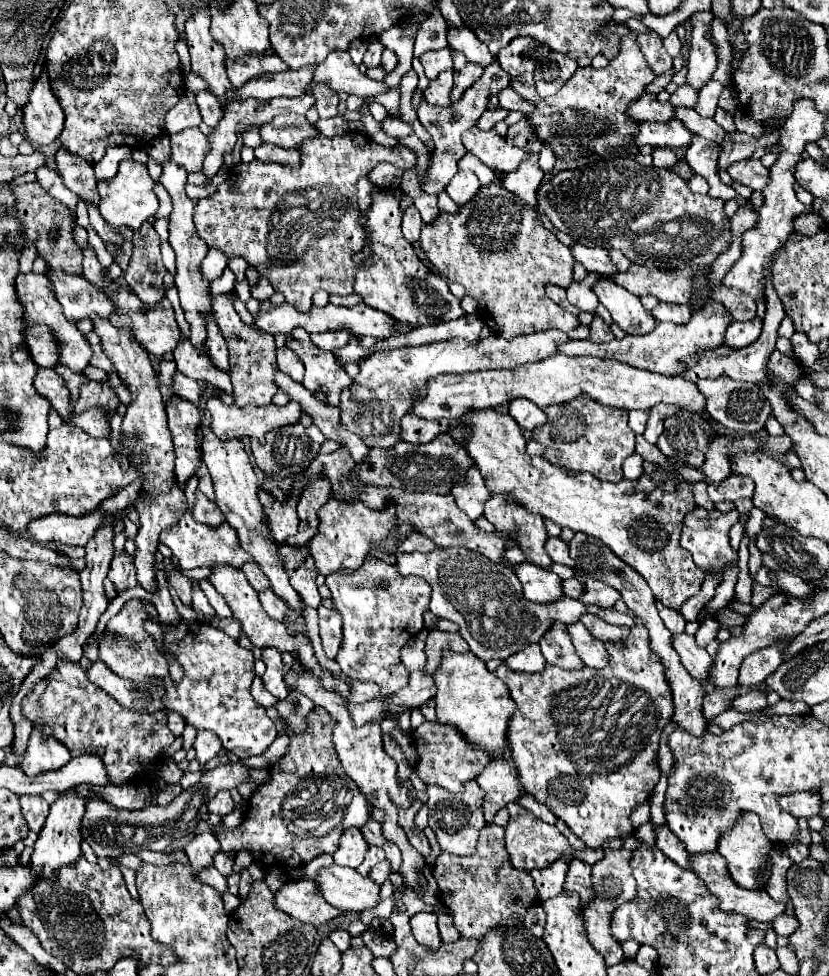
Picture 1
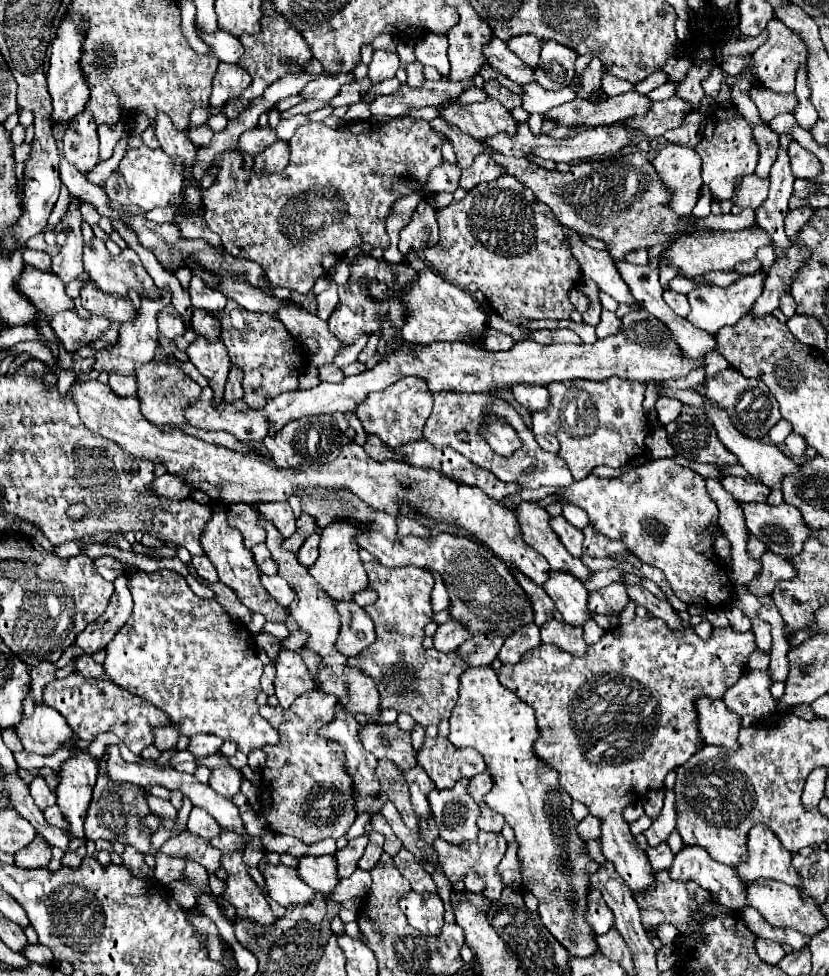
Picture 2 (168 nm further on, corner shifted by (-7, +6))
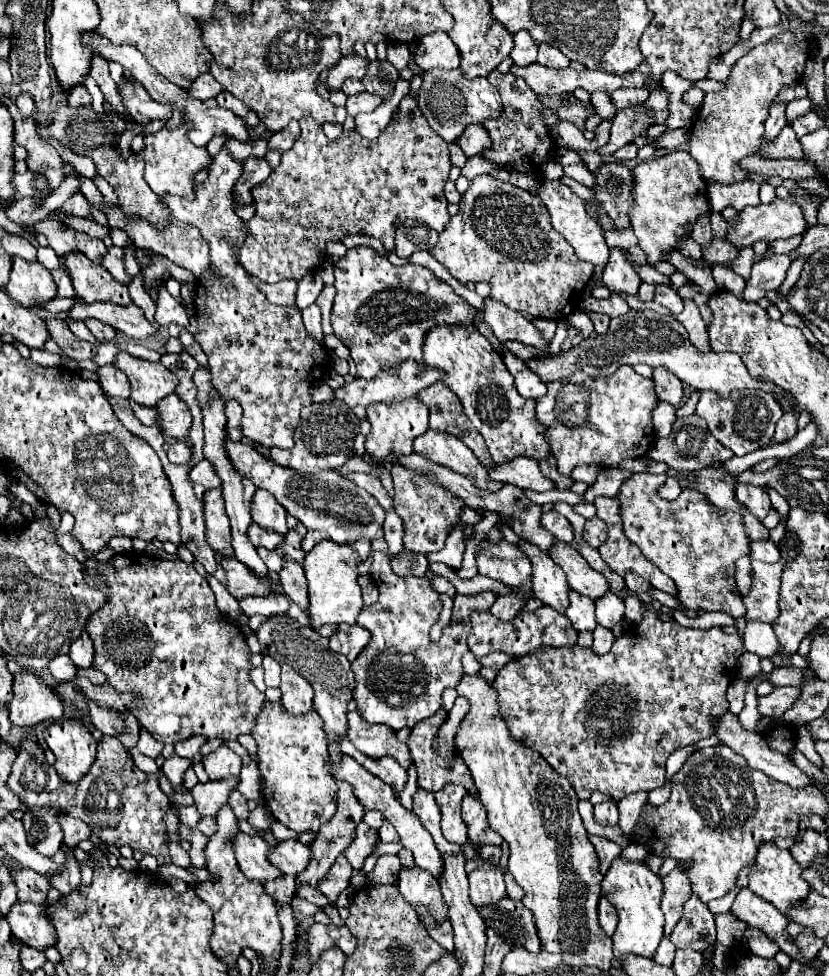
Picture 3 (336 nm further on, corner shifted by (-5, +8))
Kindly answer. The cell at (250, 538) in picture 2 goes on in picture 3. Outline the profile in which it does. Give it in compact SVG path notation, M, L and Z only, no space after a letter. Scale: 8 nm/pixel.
M252 522L248 526L248 538L250 538L250 542L254 546L264 546L268 550L278 548L280 542L282 542L282 534L276 534L276 532L272 532L272 530L264 528L264 526L258 526L256 522Z

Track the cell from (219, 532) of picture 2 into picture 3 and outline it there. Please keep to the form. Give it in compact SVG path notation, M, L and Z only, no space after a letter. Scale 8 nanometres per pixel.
M220 488L206 490L204 494L204 524L206 524L206 540L212 550L222 558L234 558L234 550L230 544L230 522L224 510L224 498Z

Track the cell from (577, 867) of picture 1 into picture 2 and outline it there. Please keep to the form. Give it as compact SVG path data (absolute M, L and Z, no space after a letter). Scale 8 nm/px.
M590 890L588 894L588 912L586 912L588 924L594 928L596 934L604 934L614 928L614 914L606 906L602 894L598 890Z

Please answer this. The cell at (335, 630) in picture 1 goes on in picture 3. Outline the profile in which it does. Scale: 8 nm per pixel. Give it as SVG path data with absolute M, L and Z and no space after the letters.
M340 624L336 634L330 636L330 648L344 654L350 662L370 642L370 632L358 624Z

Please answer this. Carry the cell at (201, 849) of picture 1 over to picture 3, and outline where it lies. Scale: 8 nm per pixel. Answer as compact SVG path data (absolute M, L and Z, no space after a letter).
M238 778L196 784L190 794L194 796L194 806L198 808L200 816L216 816L218 808L224 804L224 800L228 800L228 794L236 788L236 784Z

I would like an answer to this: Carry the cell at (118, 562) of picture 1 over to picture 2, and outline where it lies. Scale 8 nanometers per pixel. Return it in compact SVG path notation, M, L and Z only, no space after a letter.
M126 576L116 578L114 586L116 592L110 598L108 610L94 624L88 624L88 628L74 642L74 646L84 650L88 656L102 650L132 614L132 594L128 590L128 578Z

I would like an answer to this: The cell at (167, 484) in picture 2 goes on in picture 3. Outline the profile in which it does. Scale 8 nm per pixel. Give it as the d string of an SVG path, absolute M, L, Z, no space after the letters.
M208 460L198 462L190 472L188 472L188 480L192 484L202 484L206 490L210 488L220 488L220 480L216 478L216 472L212 470L212 464L208 464Z

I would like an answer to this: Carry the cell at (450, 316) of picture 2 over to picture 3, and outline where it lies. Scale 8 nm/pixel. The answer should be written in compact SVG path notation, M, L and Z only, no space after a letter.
M438 324L424 336L424 360L430 366L446 372L444 384L458 394L466 416L474 428L486 440L486 446L496 464L508 464L516 456L528 456L534 460L548 456L548 442L544 438L544 426L536 422L534 400L526 400L518 394L512 376L508 374L502 356L490 346L474 324Z

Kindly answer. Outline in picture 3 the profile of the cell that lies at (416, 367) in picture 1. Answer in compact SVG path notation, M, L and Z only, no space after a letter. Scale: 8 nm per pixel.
M416 396L406 398L398 404L372 404L366 408L370 432L366 436L366 452L376 458L382 466L390 468L390 454L410 454L412 452L412 440L428 430L428 406L420 402Z

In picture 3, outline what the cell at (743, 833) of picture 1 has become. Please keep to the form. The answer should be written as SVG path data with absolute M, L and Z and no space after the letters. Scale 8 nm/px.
M760 842L758 844L758 854L754 860L754 866L748 874L748 888L768 900L772 906L776 906L780 912L786 912L792 904L798 904L802 898L806 898L806 894L810 892L808 882L802 878L802 870L800 866L796 866L796 862L790 856L790 850L780 850L774 842Z

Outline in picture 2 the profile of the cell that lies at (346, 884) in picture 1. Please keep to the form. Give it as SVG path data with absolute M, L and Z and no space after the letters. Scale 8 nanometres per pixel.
M300 856L296 868L298 868L298 876L302 876L302 880L310 888L322 894L330 894L334 886L340 882L336 874L334 856Z

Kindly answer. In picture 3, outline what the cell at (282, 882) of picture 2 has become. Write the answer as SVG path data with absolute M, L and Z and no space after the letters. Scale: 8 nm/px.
M238 834L234 840L234 850L236 850L236 860L240 864L240 870L248 880L254 882L270 882L280 876L284 876L276 866L268 862L268 854L272 852L272 846L260 838L260 836L248 836L248 834Z

